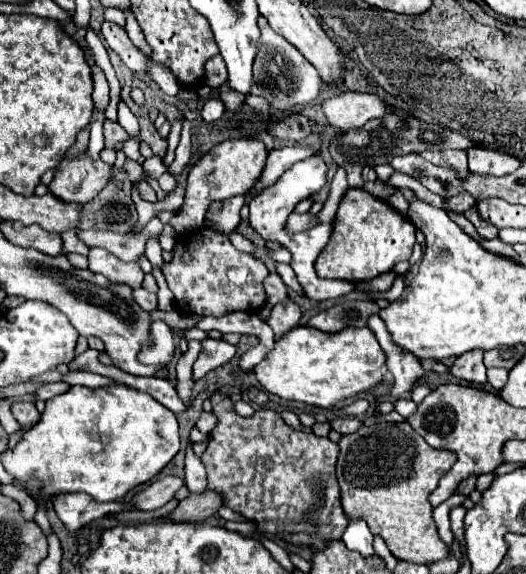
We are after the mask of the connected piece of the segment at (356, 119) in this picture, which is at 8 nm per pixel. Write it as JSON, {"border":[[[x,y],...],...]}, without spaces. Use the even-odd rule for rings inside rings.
{"border":[[[345,92],[341,96],[333,96],[325,100],[321,108],[329,124],[341,130],[359,128],[367,120],[379,118],[389,110],[389,106],[379,96],[361,94],[361,92]]]}

